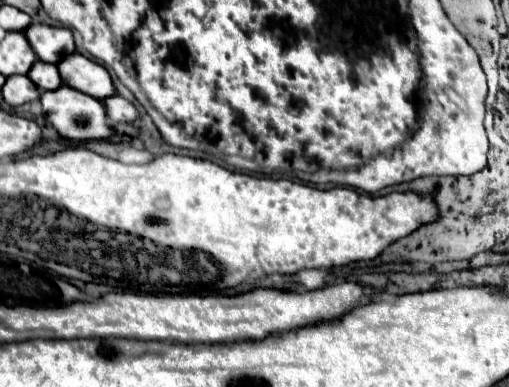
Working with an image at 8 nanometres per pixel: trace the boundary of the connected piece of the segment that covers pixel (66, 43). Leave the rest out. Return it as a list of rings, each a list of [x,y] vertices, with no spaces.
[[[32,24],[26,30],[26,38],[34,48],[38,60],[48,64],[58,64],[64,56],[76,50],[74,36],[68,28],[54,28],[46,24]]]

